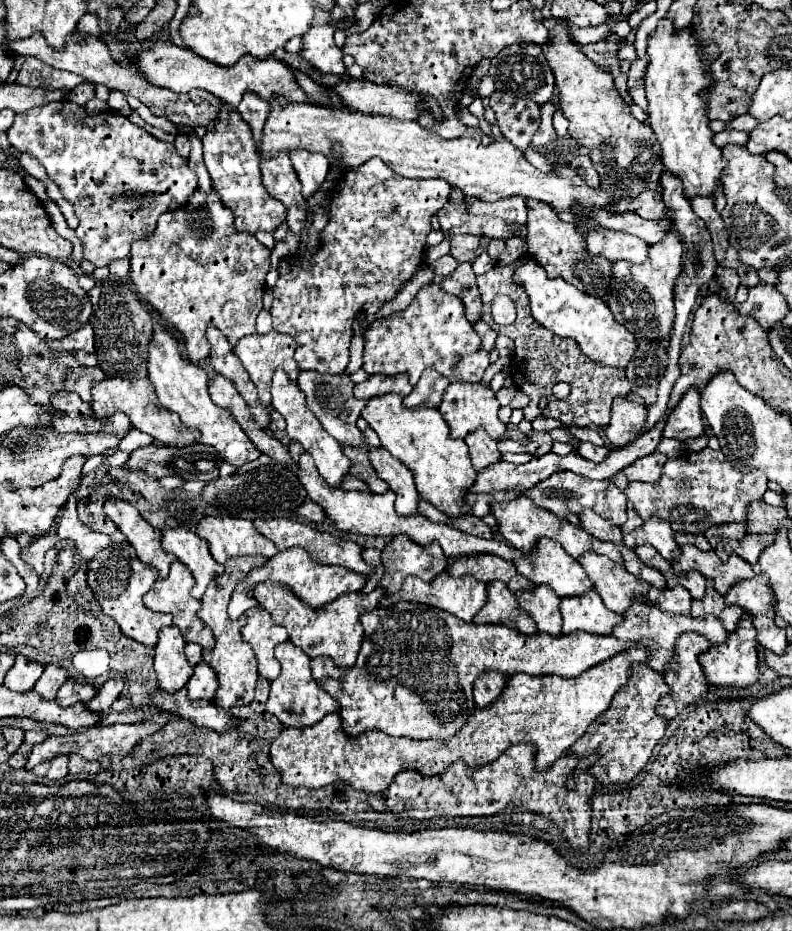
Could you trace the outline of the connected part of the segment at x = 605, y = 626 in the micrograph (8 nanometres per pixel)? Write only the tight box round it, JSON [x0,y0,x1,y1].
[561,588,623,636]

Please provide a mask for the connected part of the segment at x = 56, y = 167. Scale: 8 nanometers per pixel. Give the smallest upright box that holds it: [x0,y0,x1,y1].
[7,100,197,266]

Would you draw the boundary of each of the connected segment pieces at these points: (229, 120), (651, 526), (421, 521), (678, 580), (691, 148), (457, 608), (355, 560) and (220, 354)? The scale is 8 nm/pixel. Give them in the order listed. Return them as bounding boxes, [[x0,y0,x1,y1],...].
[[203,108,287,232],[623,518,679,560],[297,452,521,560],[671,570,705,600],[645,18,725,198],[399,572,487,622],[253,518,383,594],[207,324,271,428]]

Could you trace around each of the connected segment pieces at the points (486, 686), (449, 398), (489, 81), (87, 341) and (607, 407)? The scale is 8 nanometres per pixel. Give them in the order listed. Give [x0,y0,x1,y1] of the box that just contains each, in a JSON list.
[[473,670,505,708],[439,382,507,440],[475,74,495,98],[49,324,93,352],[477,262,631,427]]

